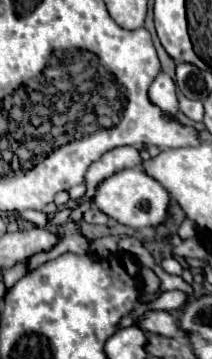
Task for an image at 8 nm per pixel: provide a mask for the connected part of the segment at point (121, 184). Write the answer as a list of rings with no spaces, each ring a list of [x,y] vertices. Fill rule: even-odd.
[[[138,167],[122,169],[118,173],[106,177],[104,181],[100,181],[92,201],[110,219],[114,219],[114,221],[118,221],[126,227],[132,227],[132,229],[158,225],[166,219],[166,213],[168,213],[168,193],[166,193],[166,189],[154,177],[150,177],[146,171],[142,171]]]

